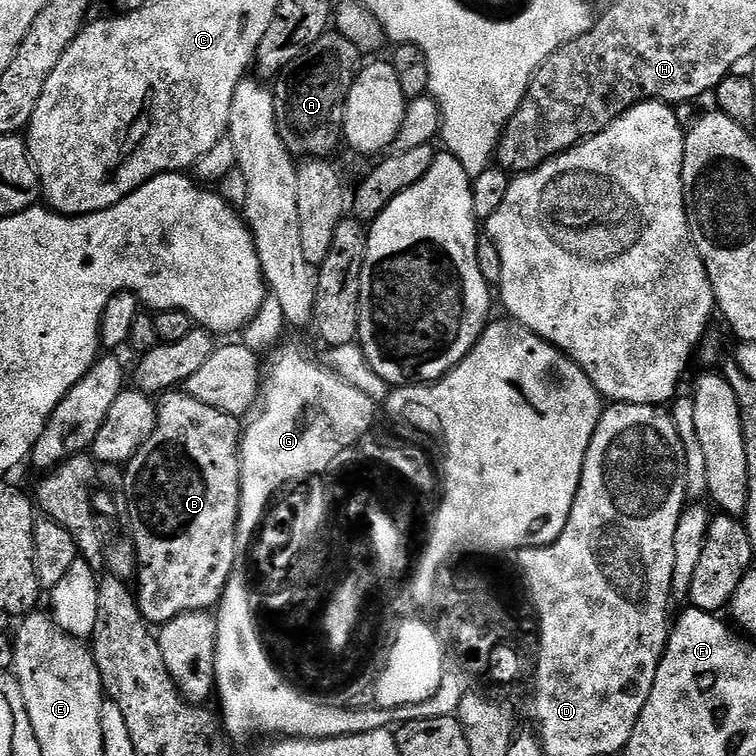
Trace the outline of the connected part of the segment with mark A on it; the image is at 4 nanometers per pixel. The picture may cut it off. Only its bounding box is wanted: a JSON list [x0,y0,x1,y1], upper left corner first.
[274,30,362,158]

